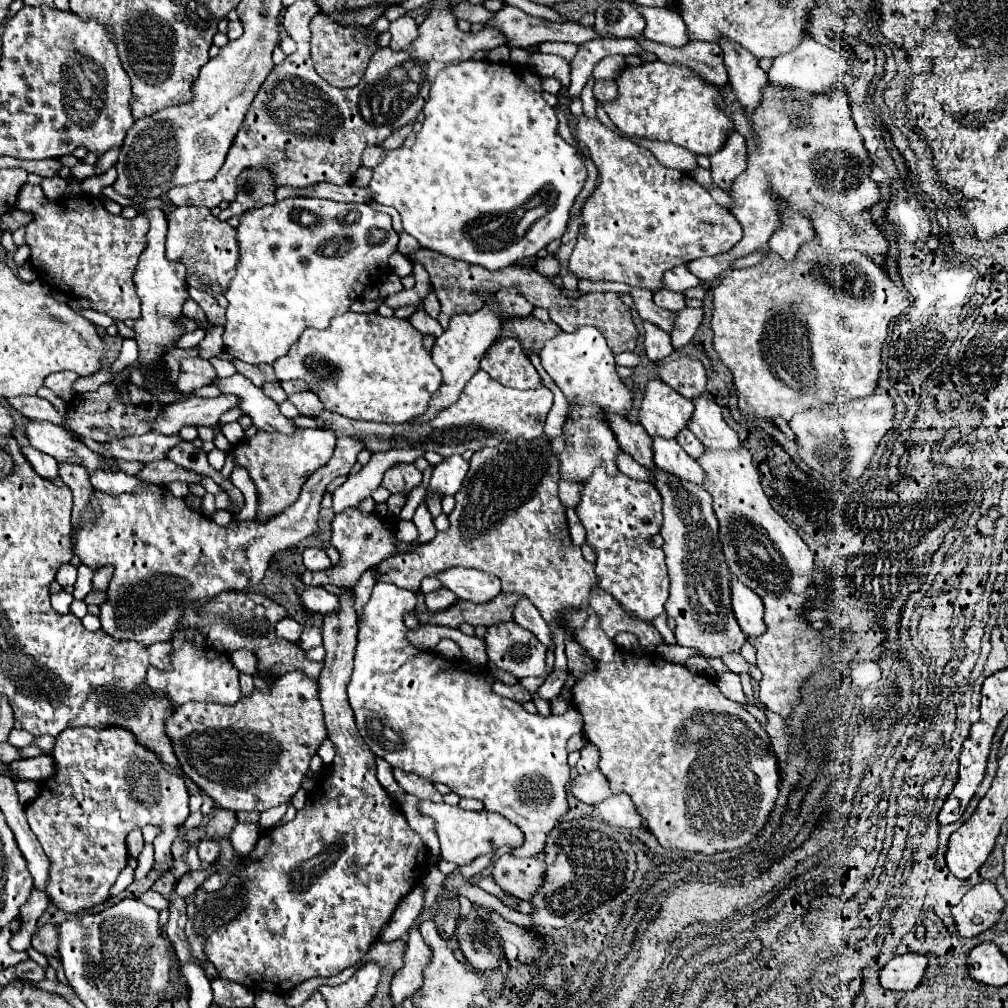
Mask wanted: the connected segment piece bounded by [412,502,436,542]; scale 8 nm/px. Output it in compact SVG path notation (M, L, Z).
M424 502L418 506L418 510L416 510L412 520L414 520L414 524L416 524L418 532L420 532L418 542L428 542L428 540L432 540L432 536L436 536L436 528L434 528L432 516L430 516L430 512L428 512Z

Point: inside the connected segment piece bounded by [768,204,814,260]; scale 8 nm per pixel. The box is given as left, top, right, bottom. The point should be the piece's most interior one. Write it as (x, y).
(796, 229)

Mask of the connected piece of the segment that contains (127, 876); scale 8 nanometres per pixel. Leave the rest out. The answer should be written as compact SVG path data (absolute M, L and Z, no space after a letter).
M130 858L128 862L130 862L130 864L122 870L122 874L118 876L116 884L114 884L114 886L112 886L112 890L110 890L110 894L112 894L112 896L122 894L122 892L124 892L124 890L134 882L134 870L138 868L138 860L136 860L136 858Z

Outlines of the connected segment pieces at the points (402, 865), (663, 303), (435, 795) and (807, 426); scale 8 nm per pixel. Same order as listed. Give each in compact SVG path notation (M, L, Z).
M352 588L340 590L342 594L338 596L338 612L326 614L322 624L326 658L320 672L320 702L324 708L328 740L336 746L336 756L332 764L328 764L318 776L316 788L312 794L308 794L306 808L298 810L292 822L264 830L254 848L242 858L236 858L230 842L230 834L236 826L236 814L214 808L204 818L204 830L208 838L220 844L220 866L216 874L232 868L226 886L236 886L240 896L244 896L244 910L240 910L234 920L216 928L208 936L204 954L216 966L222 978L234 980L252 992L268 990L284 994L308 978L328 978L342 972L344 968L354 966L378 940L400 900L408 896L408 892L426 876L426 846L422 838L410 828L398 804L394 804L394 800L380 786L376 778L376 758L364 740L360 740L354 724L352 708L346 696L346 684L352 674L352 656L358 634L354 610L356 596Z
M658 290L654 294L654 302L656 302L656 306L666 308L670 312L678 312L686 306L684 294L678 294L678 292L672 292L672 290Z
M394 768L394 778L396 782L408 792L408 794L414 794L416 798L420 800L432 800L432 802L442 802L442 794L434 788L434 784L418 774L406 774L404 770L398 770Z
M872 394L852 402L832 402L822 410L808 410L792 416L788 422L796 434L802 460L820 470L828 480L860 478L870 464L872 452L886 430L892 428L894 402L888 394Z

